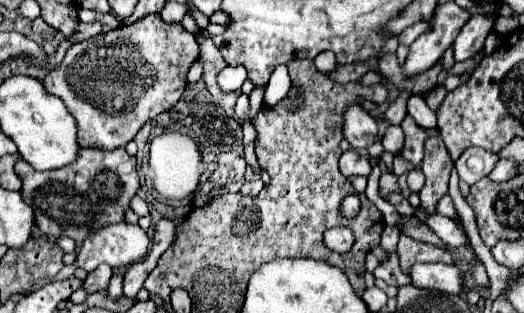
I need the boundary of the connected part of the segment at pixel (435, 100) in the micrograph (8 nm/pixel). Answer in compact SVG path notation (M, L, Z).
M437 86L425 98L427 105L435 113L438 111L440 104L443 102L447 94L444 86Z

